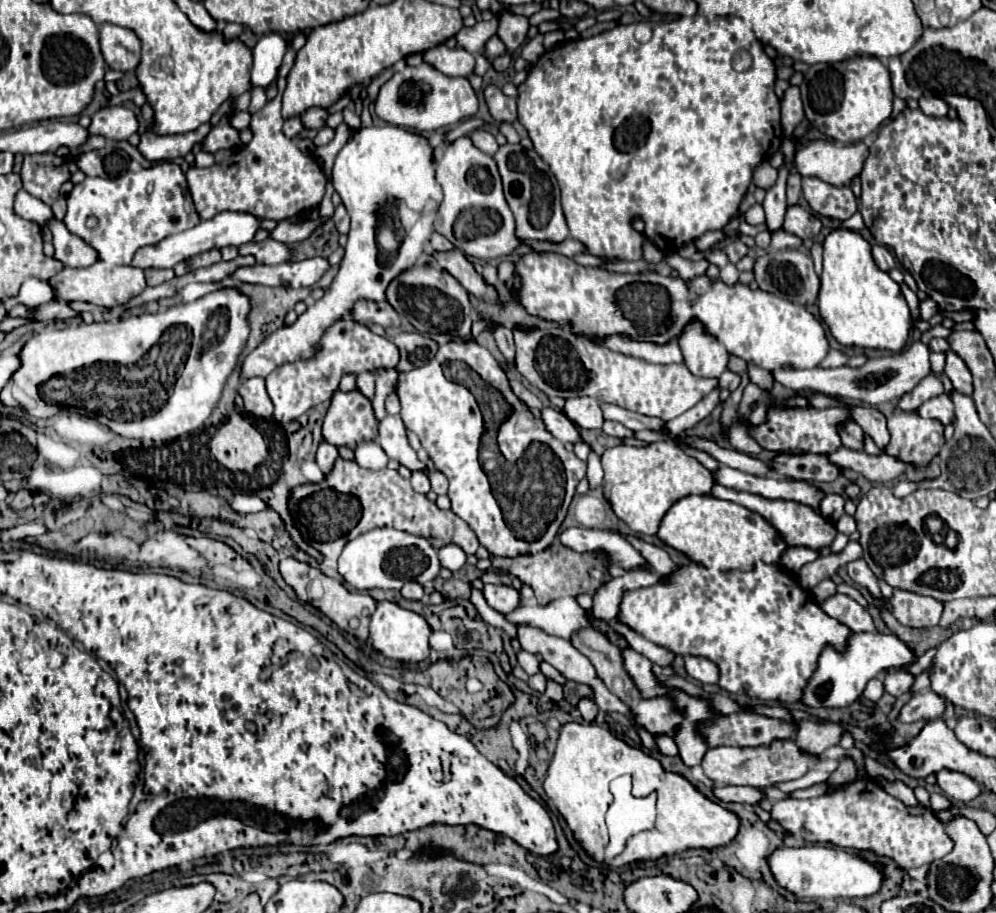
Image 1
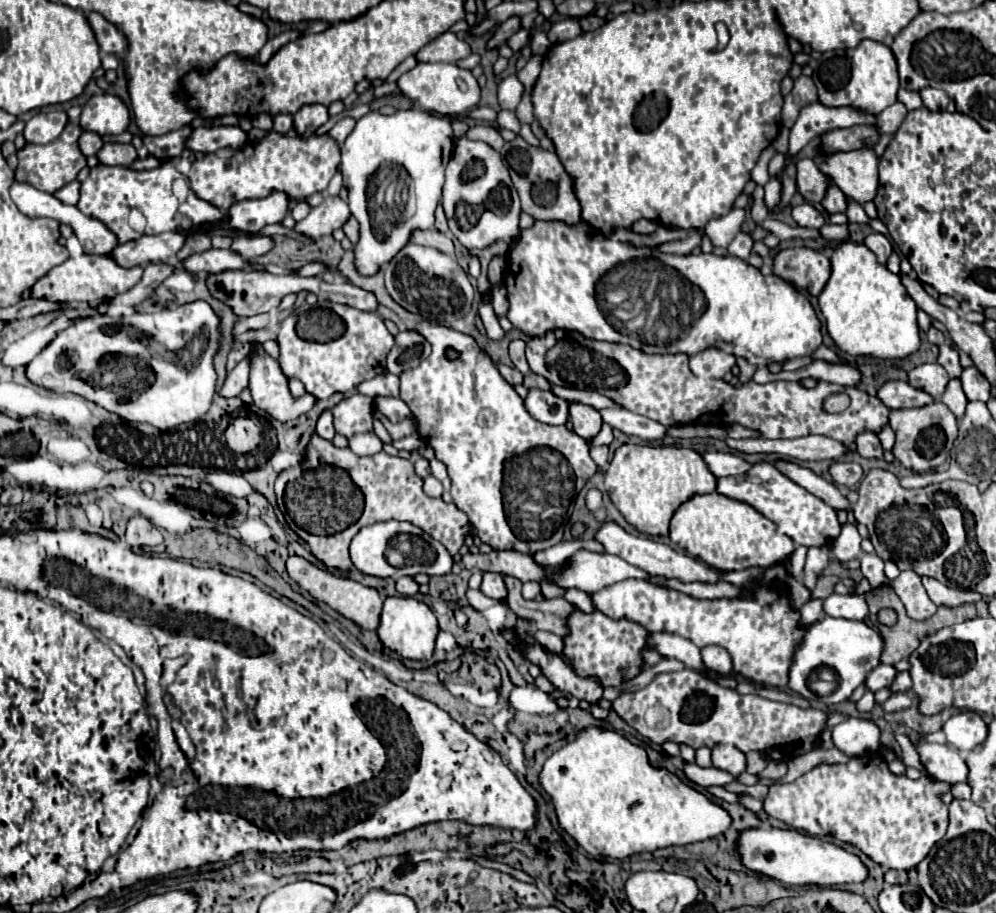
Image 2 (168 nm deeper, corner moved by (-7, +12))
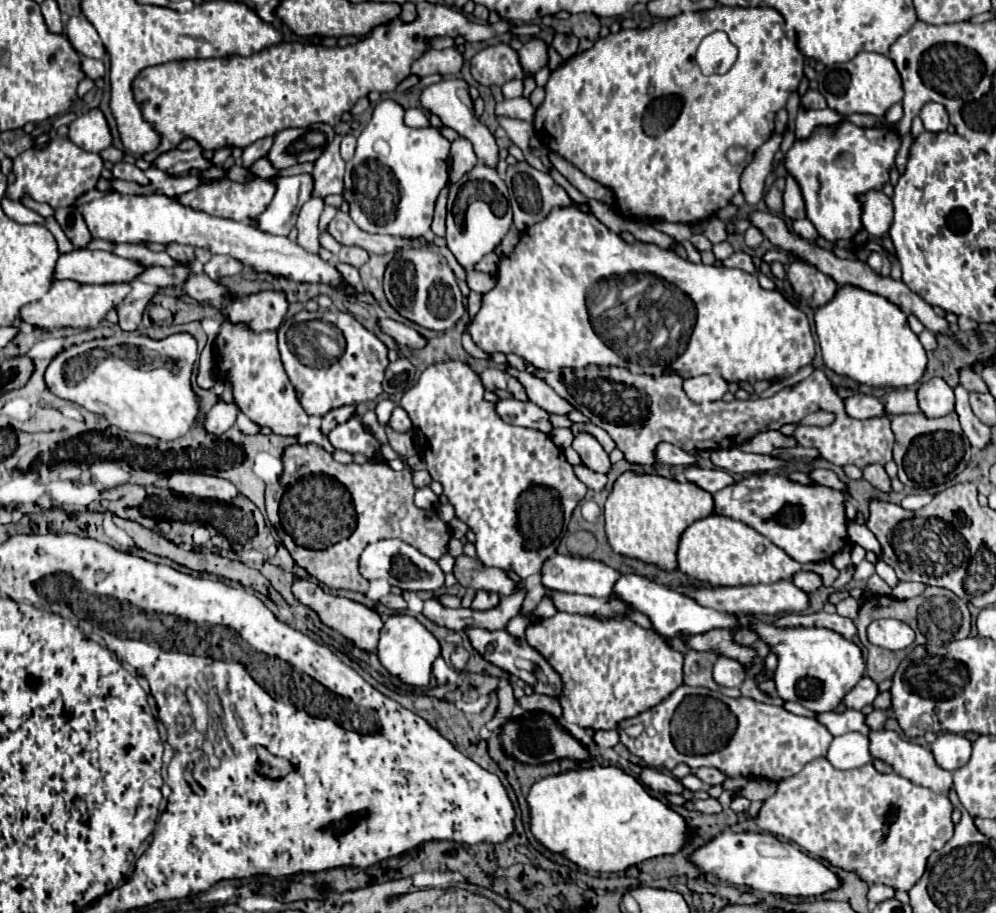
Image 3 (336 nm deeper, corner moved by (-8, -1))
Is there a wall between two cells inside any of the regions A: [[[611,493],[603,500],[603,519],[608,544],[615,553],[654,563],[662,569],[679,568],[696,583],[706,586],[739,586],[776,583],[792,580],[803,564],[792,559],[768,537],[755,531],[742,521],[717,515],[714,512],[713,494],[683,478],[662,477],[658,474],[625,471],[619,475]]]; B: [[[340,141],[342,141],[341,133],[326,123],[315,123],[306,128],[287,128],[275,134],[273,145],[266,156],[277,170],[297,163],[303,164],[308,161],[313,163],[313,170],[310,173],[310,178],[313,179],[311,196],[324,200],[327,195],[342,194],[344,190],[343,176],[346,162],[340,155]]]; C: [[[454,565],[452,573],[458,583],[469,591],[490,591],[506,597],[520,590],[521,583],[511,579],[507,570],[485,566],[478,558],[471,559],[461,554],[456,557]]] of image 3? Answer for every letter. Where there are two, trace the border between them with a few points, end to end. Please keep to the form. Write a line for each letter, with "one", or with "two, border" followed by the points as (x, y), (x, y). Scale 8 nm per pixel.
A: two, border (714, 512), (697, 518), (680, 535), (675, 551), (678, 567)
B: two, border (338, 132), (324, 148), (313, 163)
C: one

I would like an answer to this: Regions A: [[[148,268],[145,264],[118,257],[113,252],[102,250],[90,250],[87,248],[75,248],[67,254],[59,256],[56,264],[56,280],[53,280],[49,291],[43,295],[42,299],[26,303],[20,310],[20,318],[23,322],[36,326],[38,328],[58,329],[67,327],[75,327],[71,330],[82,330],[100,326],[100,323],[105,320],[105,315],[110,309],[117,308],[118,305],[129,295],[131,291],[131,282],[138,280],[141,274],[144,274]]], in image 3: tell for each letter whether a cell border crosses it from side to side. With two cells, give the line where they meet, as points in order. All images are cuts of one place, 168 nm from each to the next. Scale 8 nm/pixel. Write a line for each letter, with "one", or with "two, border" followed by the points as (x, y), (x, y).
A: two, border (56, 280), (71, 278), (86, 283), (127, 282), (129, 284)

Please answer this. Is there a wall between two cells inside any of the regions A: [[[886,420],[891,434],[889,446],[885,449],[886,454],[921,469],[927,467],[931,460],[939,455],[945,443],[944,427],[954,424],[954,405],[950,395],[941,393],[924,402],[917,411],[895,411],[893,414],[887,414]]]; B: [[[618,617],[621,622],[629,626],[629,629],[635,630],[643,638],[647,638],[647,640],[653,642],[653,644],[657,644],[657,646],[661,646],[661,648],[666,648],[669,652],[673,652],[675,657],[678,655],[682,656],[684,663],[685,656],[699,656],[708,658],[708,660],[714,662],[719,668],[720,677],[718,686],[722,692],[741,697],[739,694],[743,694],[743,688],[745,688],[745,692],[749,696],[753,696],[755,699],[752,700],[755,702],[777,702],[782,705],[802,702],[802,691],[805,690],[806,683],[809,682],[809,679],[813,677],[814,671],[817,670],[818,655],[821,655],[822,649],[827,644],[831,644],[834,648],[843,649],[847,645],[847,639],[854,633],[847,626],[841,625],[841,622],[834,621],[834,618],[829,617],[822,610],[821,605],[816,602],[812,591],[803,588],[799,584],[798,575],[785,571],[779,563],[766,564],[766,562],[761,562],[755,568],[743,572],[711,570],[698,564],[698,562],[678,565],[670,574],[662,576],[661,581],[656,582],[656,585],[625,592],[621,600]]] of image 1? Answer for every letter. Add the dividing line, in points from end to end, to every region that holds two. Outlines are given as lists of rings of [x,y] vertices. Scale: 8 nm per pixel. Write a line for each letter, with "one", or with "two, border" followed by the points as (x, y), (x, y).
A: two, border (916, 412), (923, 417), (937, 419), (944, 426)
B: one

